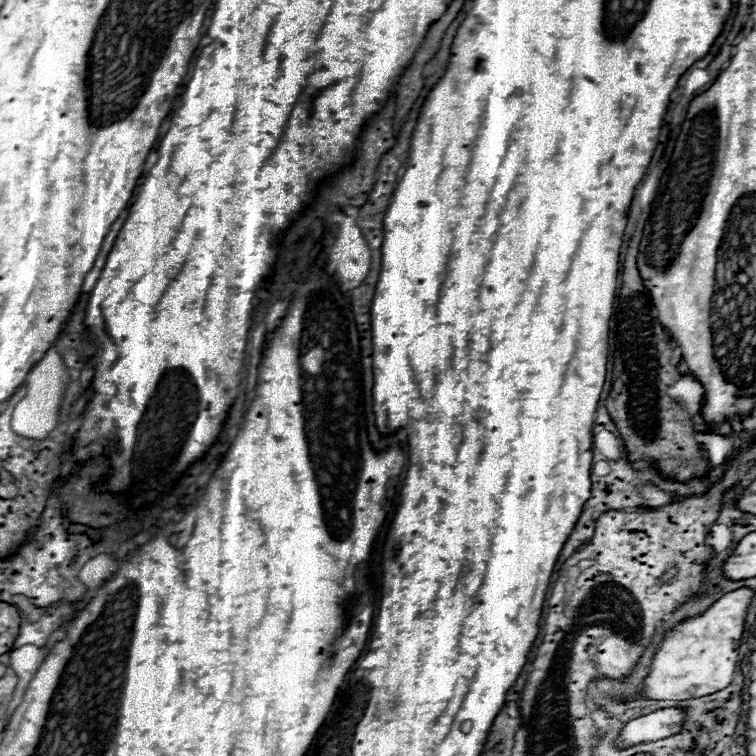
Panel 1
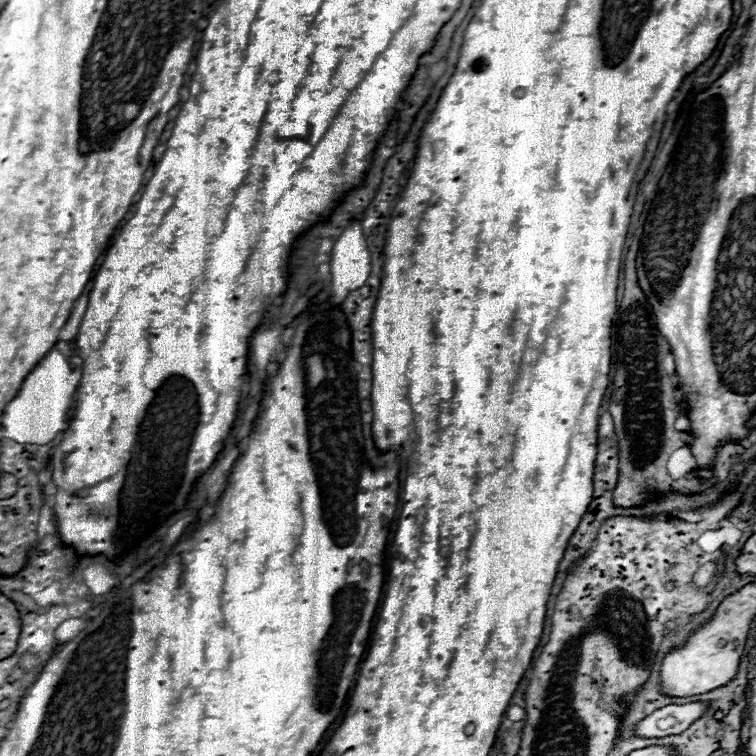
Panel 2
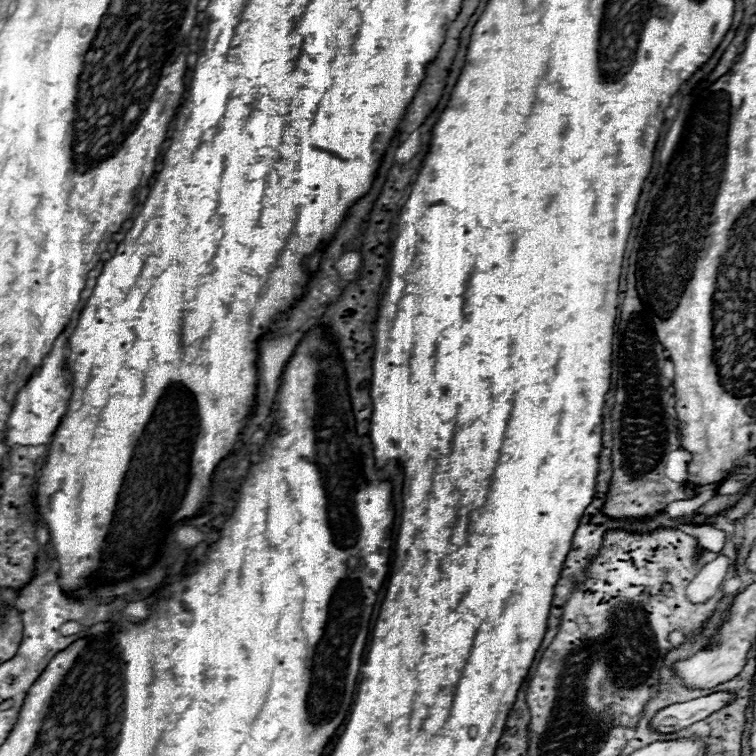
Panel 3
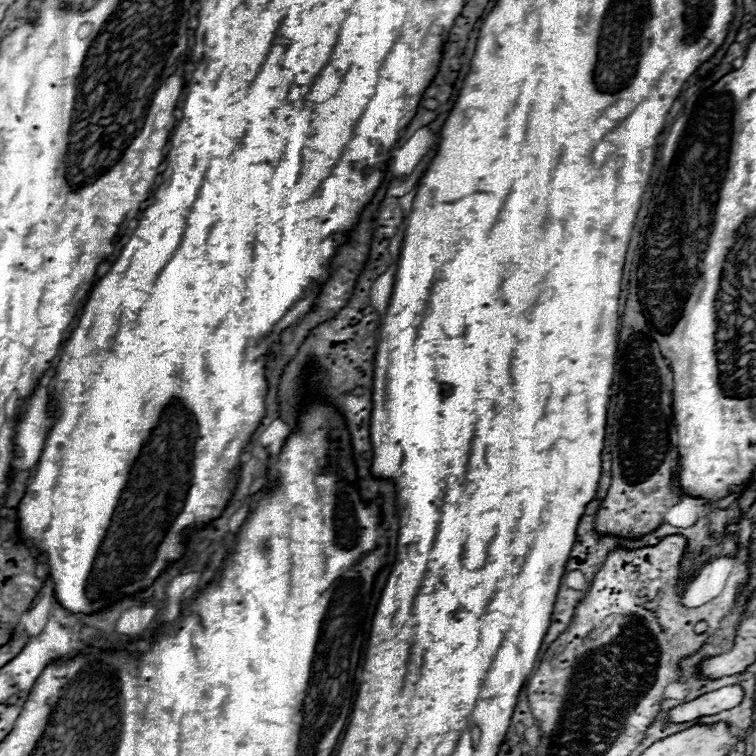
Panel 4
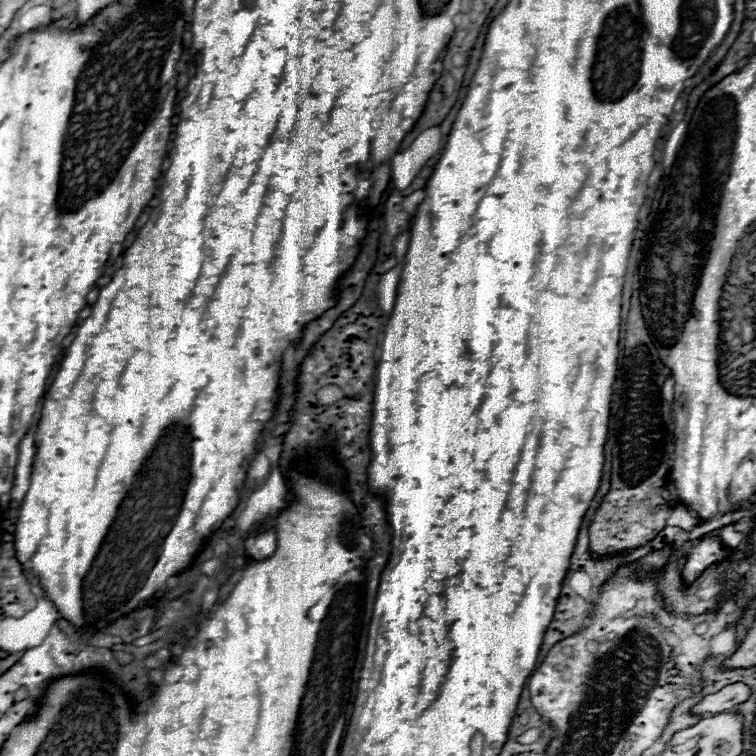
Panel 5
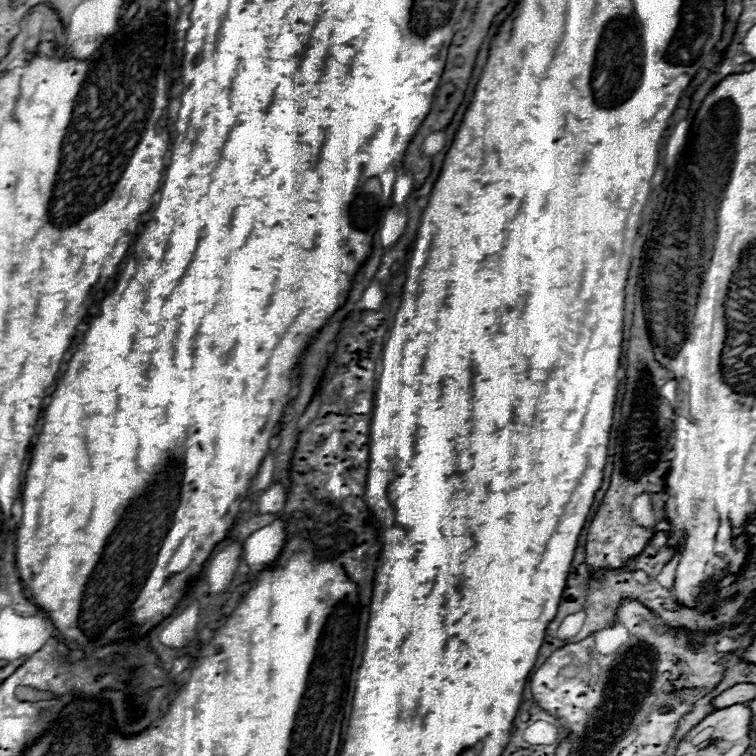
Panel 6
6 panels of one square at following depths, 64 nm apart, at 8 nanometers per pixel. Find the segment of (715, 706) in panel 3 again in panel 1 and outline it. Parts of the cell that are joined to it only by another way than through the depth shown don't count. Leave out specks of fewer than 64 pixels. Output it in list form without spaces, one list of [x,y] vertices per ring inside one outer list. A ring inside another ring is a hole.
[[[662,708],[648,716],[630,720],[622,730],[622,738],[626,740],[626,746],[668,738],[680,732],[684,728],[684,722],[686,722],[684,708]]]

